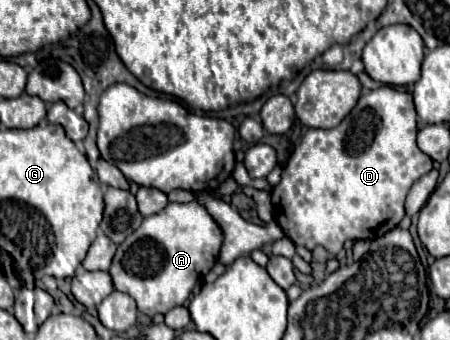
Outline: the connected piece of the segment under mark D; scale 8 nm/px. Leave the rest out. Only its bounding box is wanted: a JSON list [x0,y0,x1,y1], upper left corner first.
[272,86,432,256]

